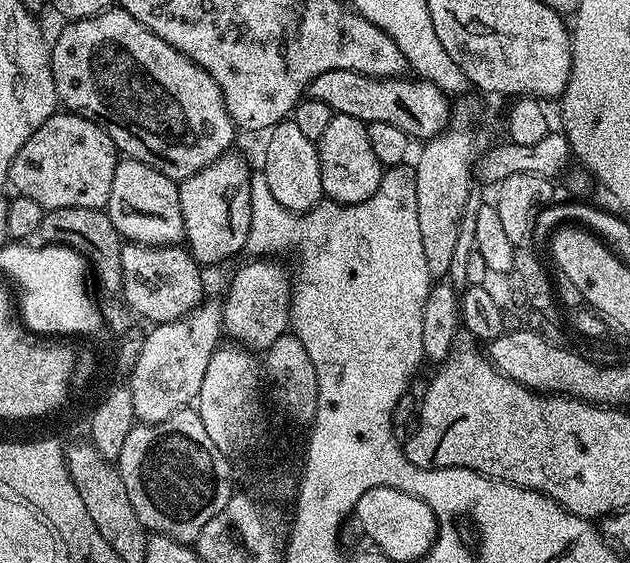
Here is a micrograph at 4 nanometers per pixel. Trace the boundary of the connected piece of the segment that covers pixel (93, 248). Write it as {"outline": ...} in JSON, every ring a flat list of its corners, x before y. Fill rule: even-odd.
{"outline":[[65,206,44,211,41,226,37,226,34,239,40,245,63,245,79,252,90,271,95,271,95,276,105,291,118,293,122,289,121,250,125,241,104,209]]}

